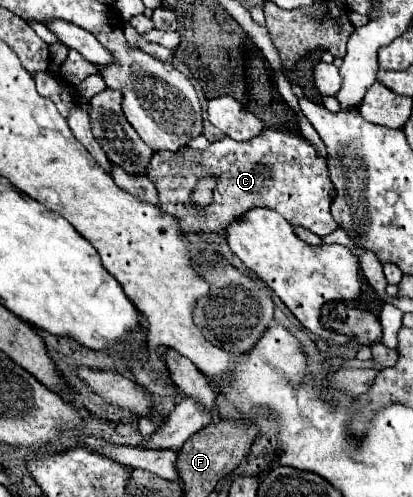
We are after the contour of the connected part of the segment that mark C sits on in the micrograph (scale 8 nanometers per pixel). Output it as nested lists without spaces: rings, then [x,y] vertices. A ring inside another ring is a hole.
[[[263,130],[255,140],[235,142],[225,136],[205,150],[183,146],[177,152],[155,152],[147,176],[159,192],[161,208],[181,220],[183,232],[221,232],[251,208],[275,210],[291,226],[303,226],[317,236],[327,236],[339,228],[329,214],[331,180],[327,164],[317,158],[315,148],[305,138],[291,132]],[[203,178],[215,178],[217,184],[213,202],[199,210],[191,194]]]

